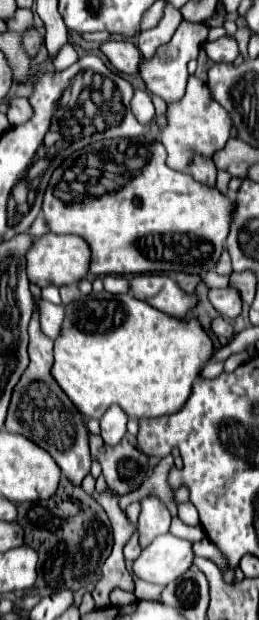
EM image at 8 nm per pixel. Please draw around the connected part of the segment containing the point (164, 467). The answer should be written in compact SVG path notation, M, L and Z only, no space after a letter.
M172 455L160 459L158 465L154 467L152 477L144 483L144 487L140 487L140 489L136 491L131 491L129 494L119 497L120 508L124 511L128 505L135 501L142 501L144 497L158 497L158 499L168 507L171 516L176 517L178 507L176 501L170 497L172 487L170 487L170 483L168 483L168 475L170 475L170 469L172 469L172 467L174 467Z

